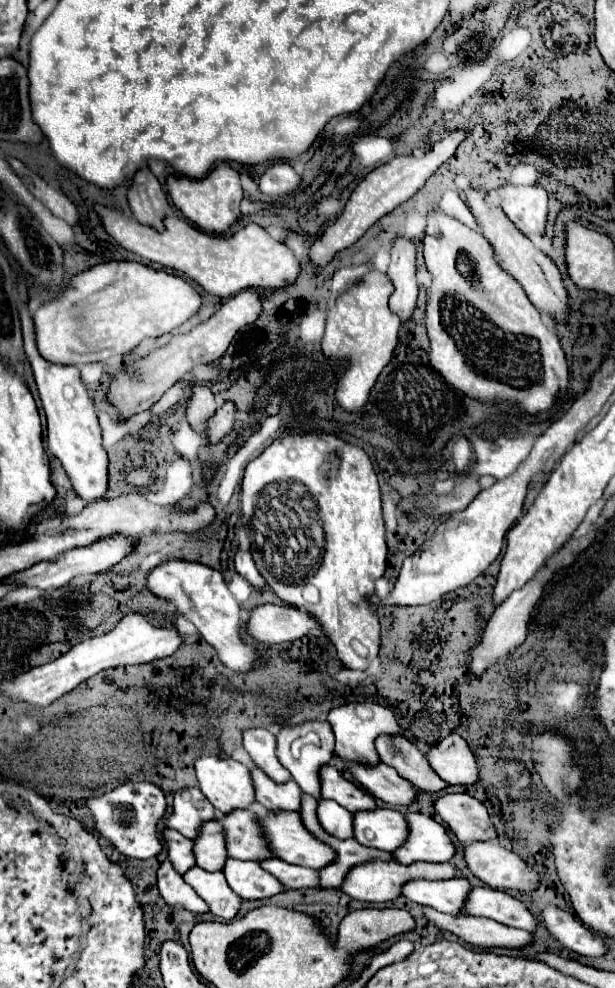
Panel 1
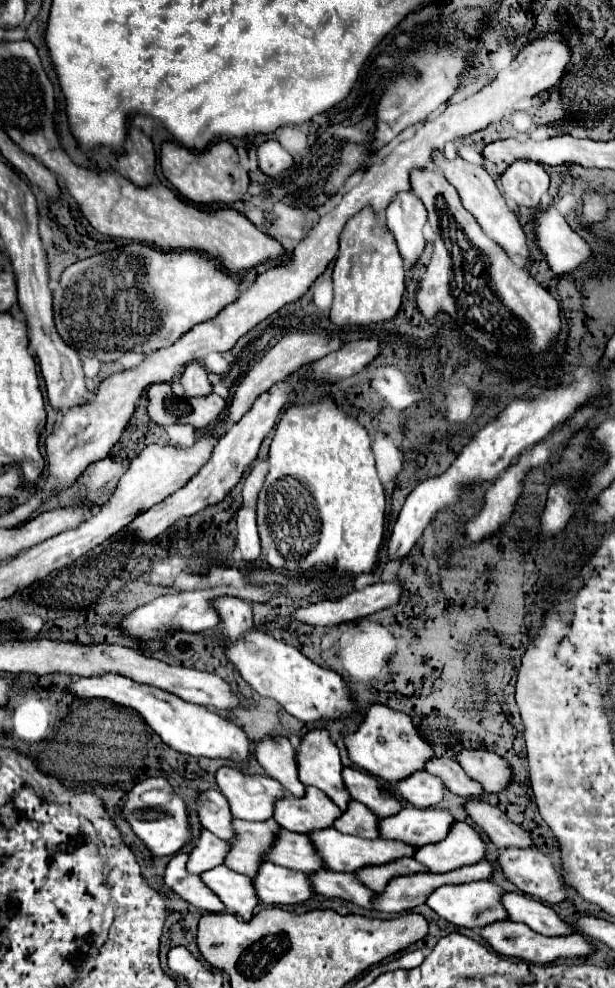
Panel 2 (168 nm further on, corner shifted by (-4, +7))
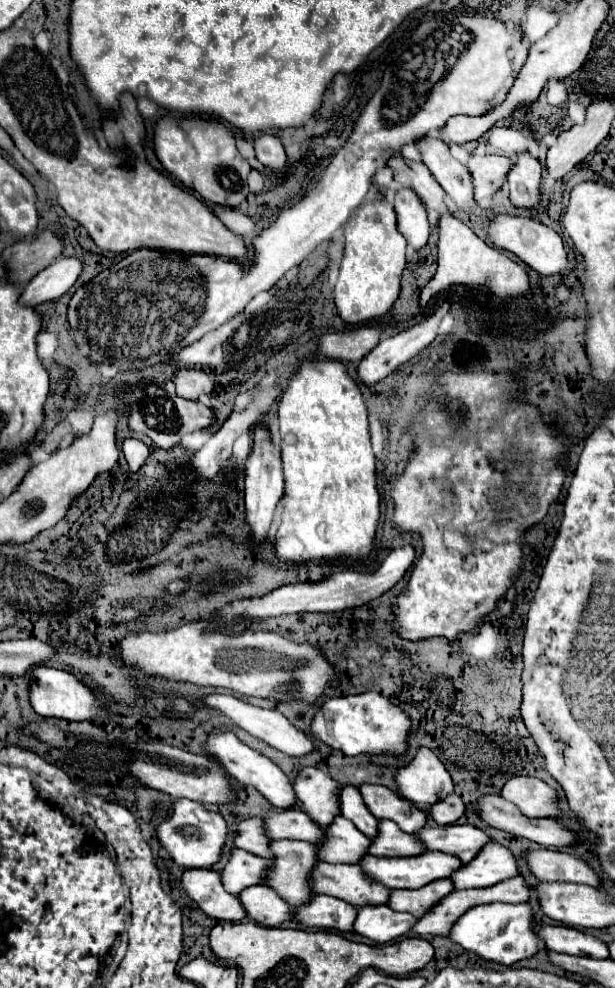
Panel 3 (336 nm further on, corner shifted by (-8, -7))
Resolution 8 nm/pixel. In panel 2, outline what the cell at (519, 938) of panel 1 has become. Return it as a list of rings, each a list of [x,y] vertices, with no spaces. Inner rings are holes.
[[[495,921],[495,925],[485,925],[483,929],[479,929],[479,933],[483,941],[487,941],[499,955],[515,957],[515,959],[523,959],[531,963],[551,963],[551,961],[567,959],[567,957],[587,957],[593,951],[591,943],[587,943],[585,937],[579,933],[571,933],[563,937],[547,937],[533,931],[525,923],[513,923],[513,921]]]

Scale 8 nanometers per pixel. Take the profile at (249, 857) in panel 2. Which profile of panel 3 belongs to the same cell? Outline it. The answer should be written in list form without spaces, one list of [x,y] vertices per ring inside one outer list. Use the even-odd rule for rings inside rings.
[[[273,841],[271,849],[275,853],[275,863],[267,871],[265,885],[275,889],[293,907],[307,903],[307,895],[313,895],[309,875],[319,863],[315,855],[315,845],[305,841]]]

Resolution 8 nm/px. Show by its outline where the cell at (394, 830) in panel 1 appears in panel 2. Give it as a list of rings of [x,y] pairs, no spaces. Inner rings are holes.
[[[403,807],[397,815],[379,819],[379,837],[421,847],[445,839],[453,821],[447,811]]]

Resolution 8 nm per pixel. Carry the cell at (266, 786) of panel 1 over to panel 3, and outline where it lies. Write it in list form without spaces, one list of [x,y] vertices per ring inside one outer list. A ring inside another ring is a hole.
[[[335,817],[333,825],[325,829],[327,841],[323,845],[317,845],[319,859],[327,863],[349,863],[357,865],[359,859],[367,853],[367,839],[355,825],[343,817]]]

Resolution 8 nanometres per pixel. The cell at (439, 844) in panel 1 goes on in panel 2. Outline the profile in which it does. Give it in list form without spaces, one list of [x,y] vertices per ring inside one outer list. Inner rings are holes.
[[[457,821],[443,841],[417,847],[413,857],[429,871],[445,873],[481,861],[485,857],[485,843],[471,825]]]

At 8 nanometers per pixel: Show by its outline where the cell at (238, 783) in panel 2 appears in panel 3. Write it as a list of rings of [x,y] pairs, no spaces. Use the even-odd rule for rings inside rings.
[[[275,809],[263,817],[271,839],[299,839],[307,843],[323,843],[323,827],[319,827],[301,809]]]

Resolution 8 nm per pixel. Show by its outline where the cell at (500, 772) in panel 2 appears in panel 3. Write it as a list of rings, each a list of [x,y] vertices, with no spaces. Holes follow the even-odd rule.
[[[513,777],[501,789],[501,797],[515,803],[529,817],[559,817],[559,795],[547,783],[533,777]]]

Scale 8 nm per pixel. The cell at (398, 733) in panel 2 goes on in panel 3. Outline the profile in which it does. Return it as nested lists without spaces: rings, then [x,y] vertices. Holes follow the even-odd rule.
[[[421,747],[413,761],[397,771],[401,795],[417,807],[431,807],[453,793],[453,781],[441,759],[427,747]]]

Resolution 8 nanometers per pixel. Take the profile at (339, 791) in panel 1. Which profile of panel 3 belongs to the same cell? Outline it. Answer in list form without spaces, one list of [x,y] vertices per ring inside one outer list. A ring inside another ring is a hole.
[[[361,785],[361,795],[365,799],[367,809],[377,819],[391,819],[395,821],[405,833],[419,831],[425,821],[427,813],[417,809],[411,801],[403,799],[397,791],[391,791],[383,785]]]

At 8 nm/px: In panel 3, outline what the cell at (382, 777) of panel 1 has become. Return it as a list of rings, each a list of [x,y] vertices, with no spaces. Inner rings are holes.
[[[449,795],[445,801],[431,805],[429,813],[439,825],[453,825],[465,815],[465,803],[457,795]]]

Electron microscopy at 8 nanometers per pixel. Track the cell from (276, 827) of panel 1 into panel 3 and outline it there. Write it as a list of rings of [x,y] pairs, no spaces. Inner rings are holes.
[[[427,851],[419,857],[373,857],[373,855],[365,855],[359,863],[365,873],[371,879],[379,879],[379,883],[383,883],[389,889],[419,889],[435,879],[445,879],[451,877],[459,867],[463,867],[461,859],[455,859],[455,855],[443,855],[439,851]]]

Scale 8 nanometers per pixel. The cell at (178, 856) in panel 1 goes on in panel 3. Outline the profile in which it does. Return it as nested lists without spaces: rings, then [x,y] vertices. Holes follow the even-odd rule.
[[[235,849],[231,855],[231,861],[223,869],[223,885],[229,893],[237,895],[239,891],[251,887],[251,885],[261,885],[263,875],[267,875],[267,867],[271,867],[269,859],[251,855],[243,849]]]

